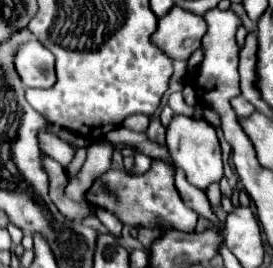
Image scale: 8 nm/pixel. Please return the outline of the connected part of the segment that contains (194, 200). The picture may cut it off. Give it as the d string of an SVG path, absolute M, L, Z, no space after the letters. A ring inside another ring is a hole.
M174 166L174 184L176 184L176 190L180 192L182 200L184 200L190 208L194 208L200 216L208 218L212 226L218 226L218 224L220 224L218 218L214 216L214 212L210 210L210 202L208 202L206 194L204 194L200 188L196 188L194 184L190 184L190 182L186 180L184 172L182 172L178 166Z

